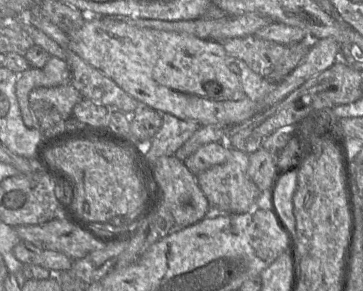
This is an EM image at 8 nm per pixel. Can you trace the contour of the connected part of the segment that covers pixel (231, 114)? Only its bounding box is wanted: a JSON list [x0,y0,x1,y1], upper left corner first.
[68,17,274,126]

